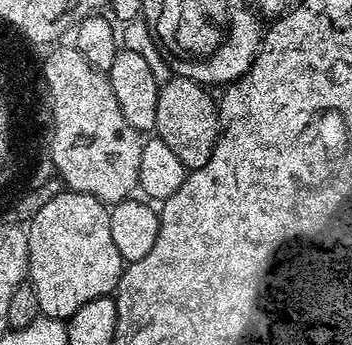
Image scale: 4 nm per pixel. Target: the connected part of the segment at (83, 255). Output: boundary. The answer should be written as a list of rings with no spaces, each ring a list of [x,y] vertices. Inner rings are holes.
[[[63,191],[55,195],[50,203],[35,215],[26,225],[28,235],[28,275],[34,295],[38,295],[38,307],[45,317],[53,317],[56,321],[67,322],[68,318],[78,311],[78,307],[86,307],[90,299],[106,297],[116,292],[116,285],[124,274],[126,262],[118,255],[118,247],[114,243],[110,231],[110,209],[105,202],[94,195]]]

